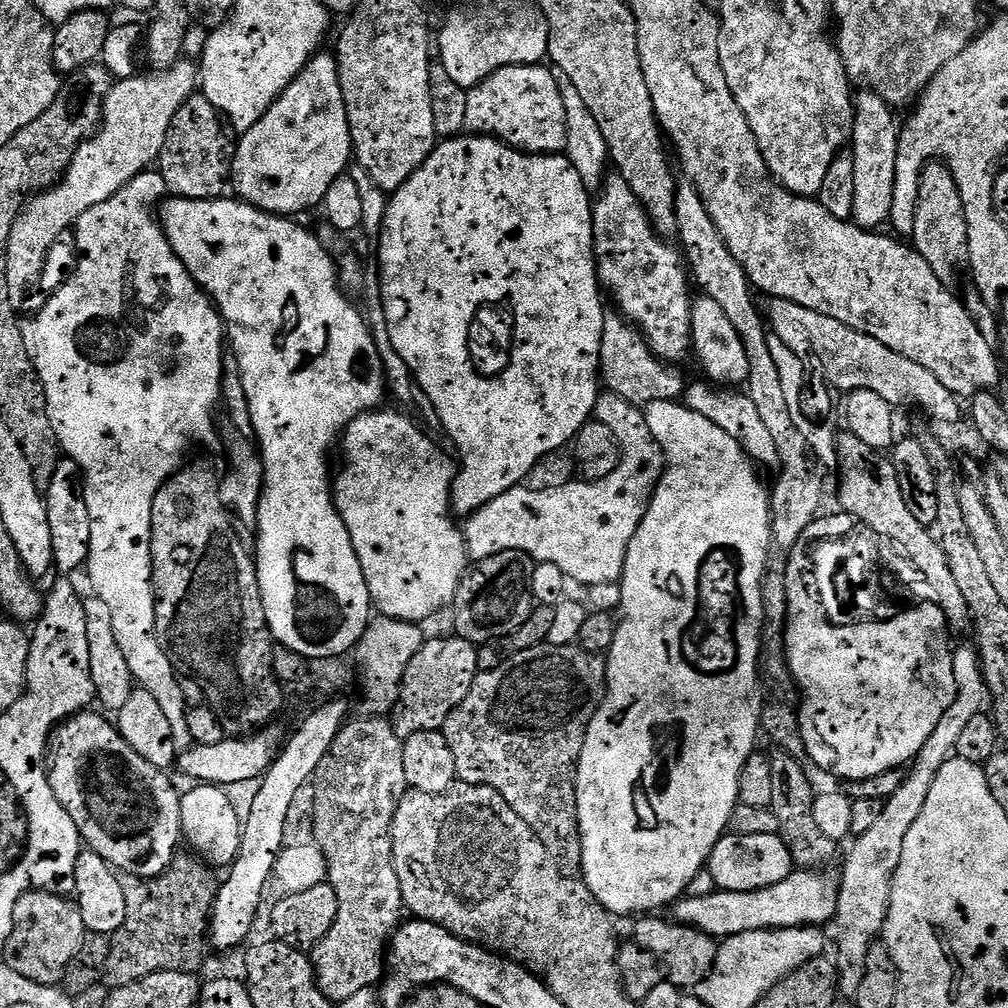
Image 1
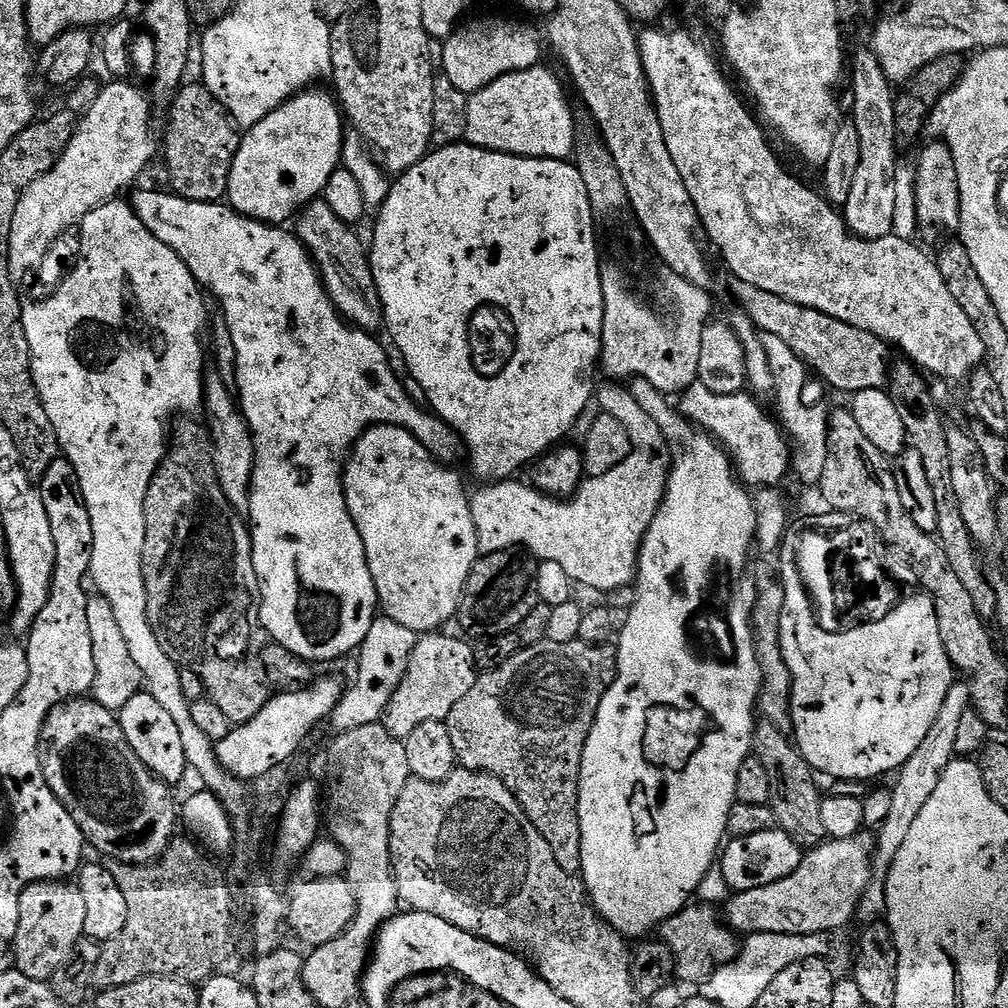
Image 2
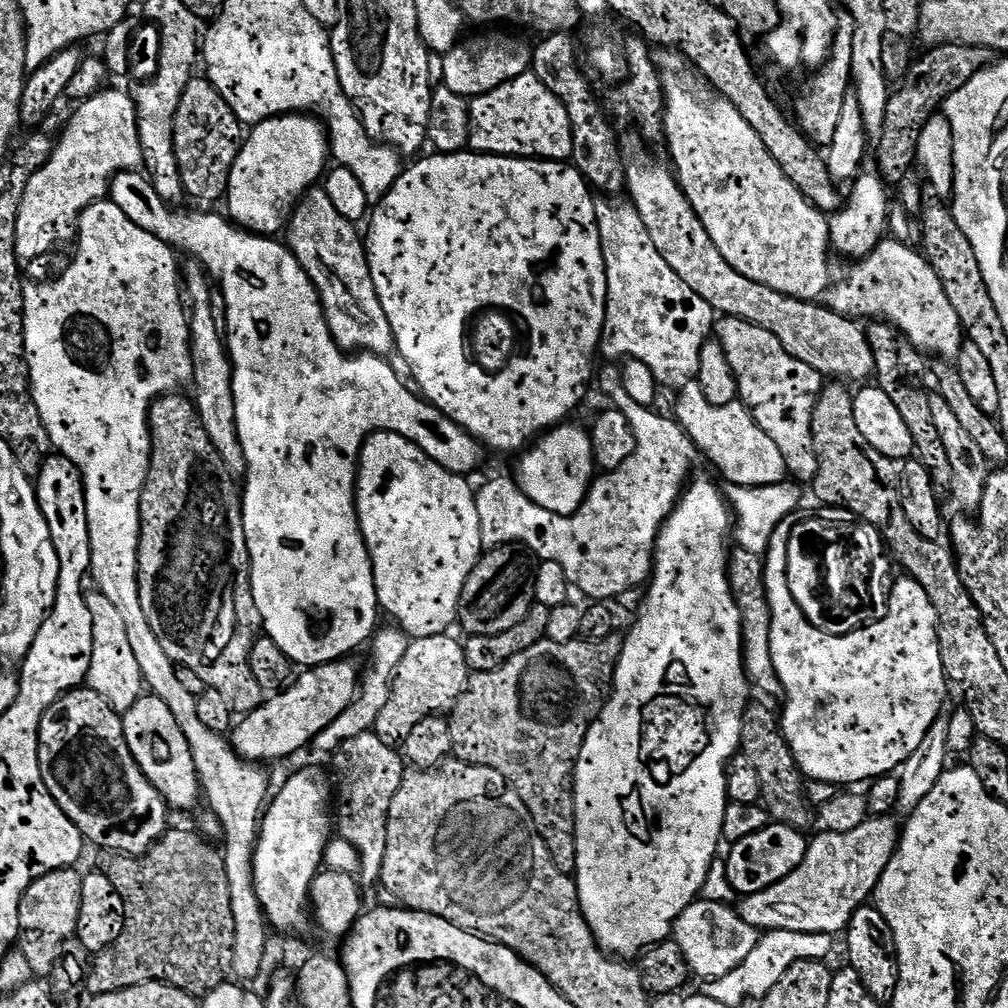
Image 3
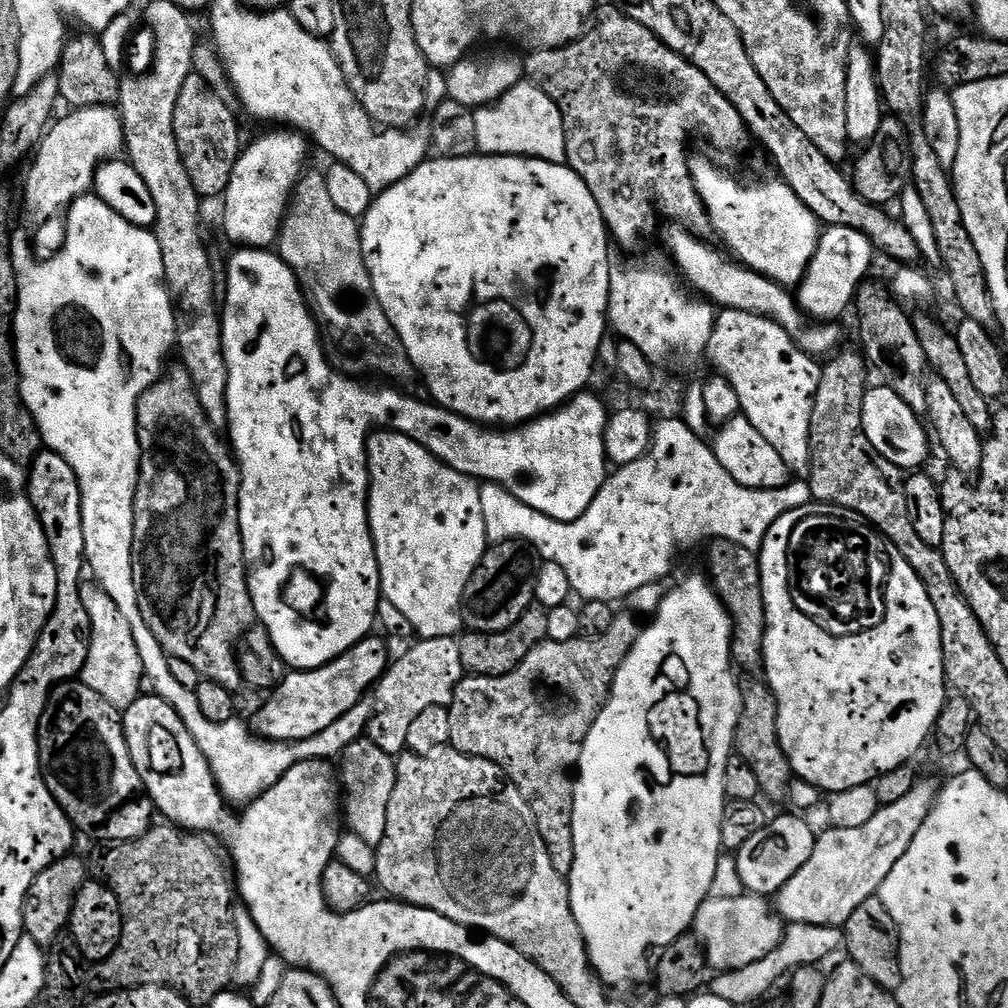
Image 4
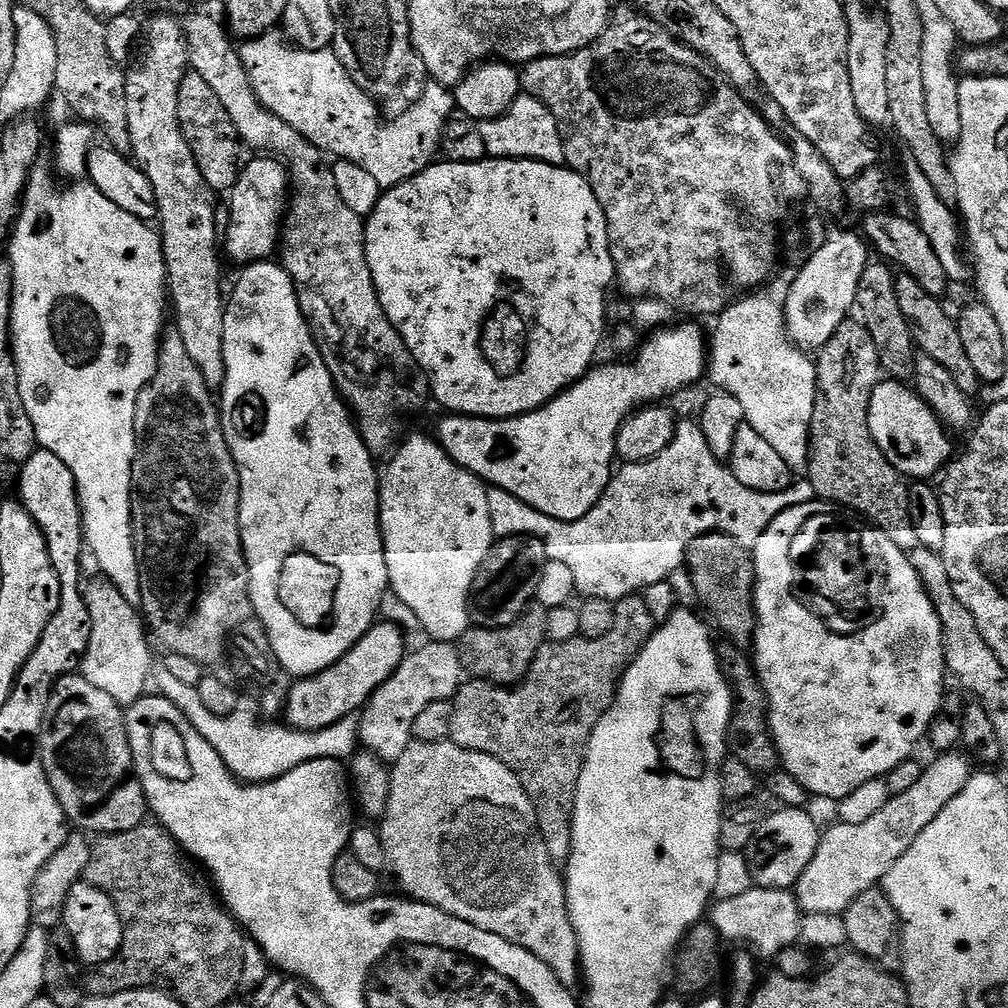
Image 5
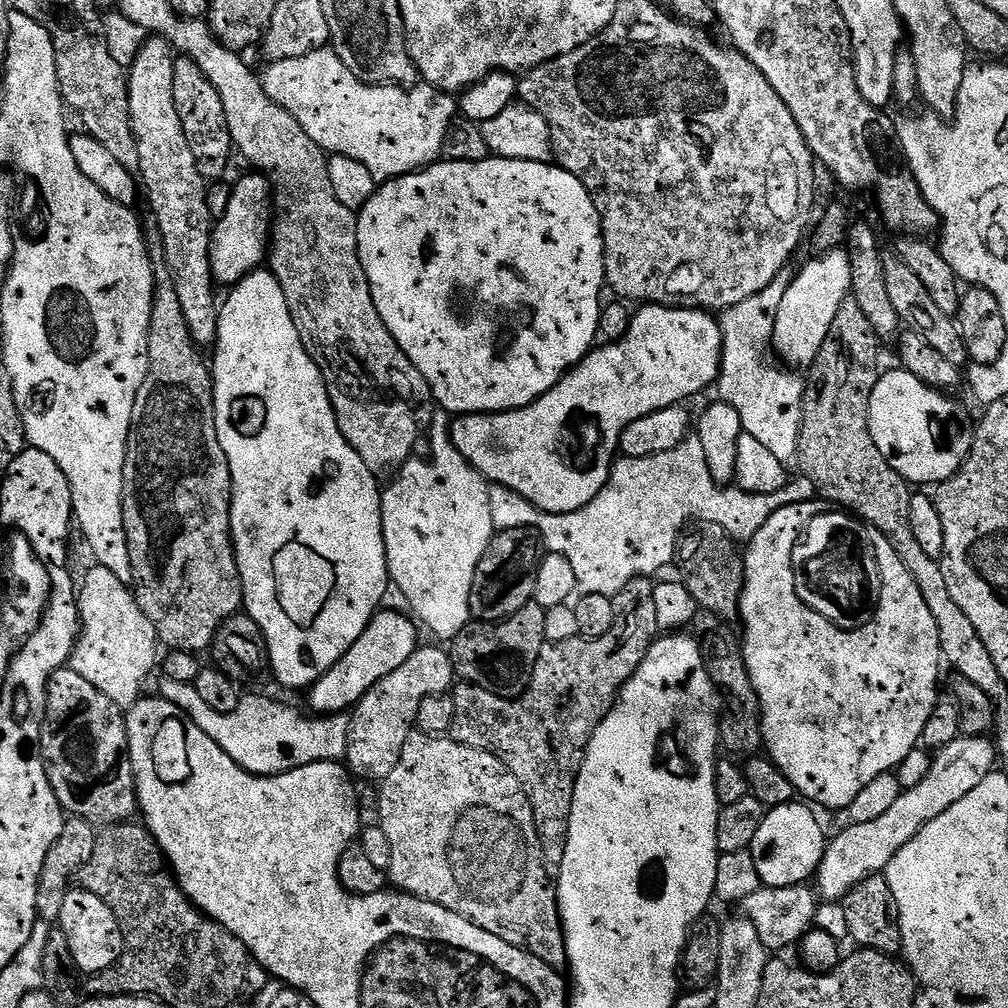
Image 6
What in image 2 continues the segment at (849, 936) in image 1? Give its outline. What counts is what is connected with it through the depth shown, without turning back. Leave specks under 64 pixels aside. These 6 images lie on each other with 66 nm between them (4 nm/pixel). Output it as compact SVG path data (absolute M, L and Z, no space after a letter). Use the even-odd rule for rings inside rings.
M953 682L946 694L946 702L942 702L942 710L938 710L938 718L934 718L934 726L930 726L926 738L922 738L922 746L918 746L918 750L914 750L914 754L910 754L910 758L898 770L896 785L891 785L890 788L890 815L886 817L886 822L880 824L874 836L872 880L860 898L858 916L859 919L864 919L864 922L875 921L885 911L884 880L888 877L888 867L894 862L898 850L902 850L902 842L906 842L922 806L926 806L926 801L934 794L942 774L951 766L956 756L954 741L960 719L962 714L969 712L972 707L969 685Z

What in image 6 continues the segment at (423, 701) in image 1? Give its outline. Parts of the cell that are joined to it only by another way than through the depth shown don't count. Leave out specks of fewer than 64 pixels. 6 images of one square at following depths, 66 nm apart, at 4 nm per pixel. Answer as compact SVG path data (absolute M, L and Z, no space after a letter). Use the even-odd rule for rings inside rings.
M421 647L394 674L379 680L373 688L360 699L359 711L368 712L368 721L351 729L348 733L348 755L346 764L357 777L365 776L368 780L382 782L398 766L402 746L414 728L414 721L421 702L427 696L435 696L441 689L453 687L454 676L445 670L450 656L447 651L439 652L436 648ZM444 687L444 688L440 688ZM449 687L449 688L448 688ZM356 772L357 773L356 773Z

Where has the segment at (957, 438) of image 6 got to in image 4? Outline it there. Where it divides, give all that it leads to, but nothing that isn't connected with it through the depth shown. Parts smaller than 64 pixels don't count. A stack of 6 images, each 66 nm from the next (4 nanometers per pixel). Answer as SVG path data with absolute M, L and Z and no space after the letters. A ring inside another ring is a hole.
M869 387L864 394L862 426L866 438L870 438L874 450L895 467L901 470L923 469L928 460L928 440L930 444L930 432L925 421L914 410L910 410L910 406L906 406L906 402L902 402L892 388L879 387Z

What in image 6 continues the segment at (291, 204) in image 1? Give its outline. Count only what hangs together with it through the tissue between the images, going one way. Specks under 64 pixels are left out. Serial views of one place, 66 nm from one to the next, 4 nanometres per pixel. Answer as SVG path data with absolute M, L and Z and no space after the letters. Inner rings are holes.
M263 174L244 176L231 189L223 216L212 230L212 275L215 283L234 286L265 263L270 252L270 180Z

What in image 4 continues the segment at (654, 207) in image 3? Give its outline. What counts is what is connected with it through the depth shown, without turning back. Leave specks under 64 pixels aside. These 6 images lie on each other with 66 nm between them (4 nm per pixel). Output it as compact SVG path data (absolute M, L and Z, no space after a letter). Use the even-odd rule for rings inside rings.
M672 222L667 226L669 228L664 232L664 244L668 247L668 252L672 255L677 266L680 267L681 273L679 272L679 275L685 281L688 279L693 284L691 287L705 301L711 302L721 309L742 310L778 322L778 326L782 326L792 335L792 341L809 358L816 358L816 356L831 357L841 347L839 328L841 325L836 322L809 322L798 303L797 297L793 293L791 296L788 293L791 291L785 285L776 284L762 274L751 272L743 264L725 255L719 247L716 249L704 244L708 242L695 236L684 225Z

